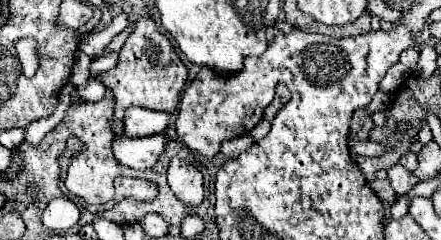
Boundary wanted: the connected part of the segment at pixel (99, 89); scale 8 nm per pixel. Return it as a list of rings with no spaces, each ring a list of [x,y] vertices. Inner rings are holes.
[[[93,79],[83,89],[73,91],[73,103],[79,103],[79,99],[83,99],[83,101],[101,101],[105,97],[105,91],[107,91],[107,87],[99,79]]]

